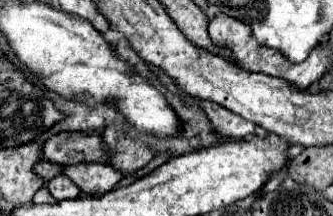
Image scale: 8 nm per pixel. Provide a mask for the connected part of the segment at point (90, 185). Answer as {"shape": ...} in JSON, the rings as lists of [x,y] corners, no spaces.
{"shape":[[[75,163],[63,167],[63,173],[89,195],[103,195],[121,181],[121,173],[105,163]]]}

